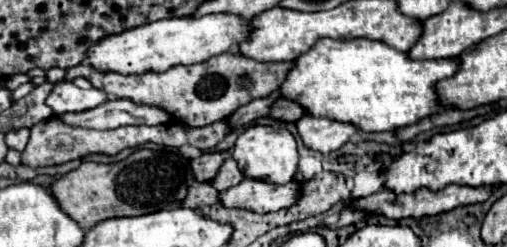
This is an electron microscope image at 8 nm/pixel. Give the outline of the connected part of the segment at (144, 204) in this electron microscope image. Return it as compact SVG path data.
M139 148L115 164L83 162L77 170L59 176L51 184L51 192L61 210L79 222L83 230L89 230L101 220L109 218L143 216L159 210L179 208L187 198L187 170L183 160L169 150Z

